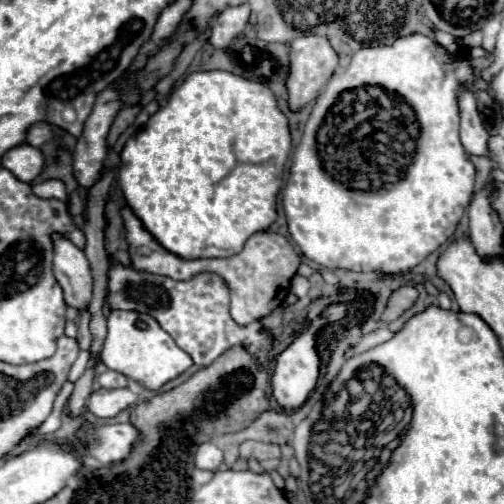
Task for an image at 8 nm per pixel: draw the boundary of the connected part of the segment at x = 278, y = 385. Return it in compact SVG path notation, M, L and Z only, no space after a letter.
M339 303L339 305L331 305L327 307L325 315L323 317L317 317L309 331L301 333L277 359L277 367L275 367L275 373L273 373L273 397L277 399L279 407L285 409L285 411L293 411L297 407L301 407L305 403L305 399L309 397L309 393L315 389L317 385L317 379L319 379L319 355L317 355L317 349L315 349L315 335L317 331L329 323L329 321L341 321L349 315L351 311L351 303Z

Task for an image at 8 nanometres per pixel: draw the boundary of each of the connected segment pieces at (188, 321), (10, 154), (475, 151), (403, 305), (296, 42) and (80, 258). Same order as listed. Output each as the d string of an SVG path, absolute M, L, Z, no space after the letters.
M115 265L109 271L107 289L107 303L111 309L133 309L141 313L151 313L199 367L211 365L219 355L237 345L249 347L249 353L255 355L271 333L263 327L261 319L245 327L233 321L233 317L229 315L229 287L215 273L199 273L189 281L175 281L169 277L141 273L133 267Z
M29 143L17 145L3 155L3 167L25 183L31 183L43 171L43 165L43 153Z
M461 87L459 89L459 115L461 115L461 143L469 155L487 155L487 139L489 133L485 131L481 117L475 107L475 95Z
M401 285L387 299L387 307L385 307L383 315L381 315L381 321L389 323L389 321L397 319L405 309L409 309L413 305L415 299L417 299L417 289L413 285Z
M303 35L291 41L291 73L287 79L287 89L289 89L289 107L291 109L301 109L309 101L313 101L323 85L329 81L333 75L333 69L337 67L337 53L333 51L329 39L323 35Z
M53 235L55 243L55 259L53 273L65 293L65 303L73 309L87 309L93 293L93 277L91 267L81 249L77 249L71 241L61 235Z

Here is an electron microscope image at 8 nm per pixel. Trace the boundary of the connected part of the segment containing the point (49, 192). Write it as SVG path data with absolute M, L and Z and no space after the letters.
M49 179L49 181L33 185L33 193L37 197L43 197L43 199L61 199L61 201L67 201L65 185L59 179Z

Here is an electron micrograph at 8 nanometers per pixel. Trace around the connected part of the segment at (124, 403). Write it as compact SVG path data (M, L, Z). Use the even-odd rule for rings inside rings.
M121 387L121 389L99 389L91 393L87 401L87 409L93 411L97 417L115 417L123 409L129 409L131 405L137 403L137 393L131 387Z

